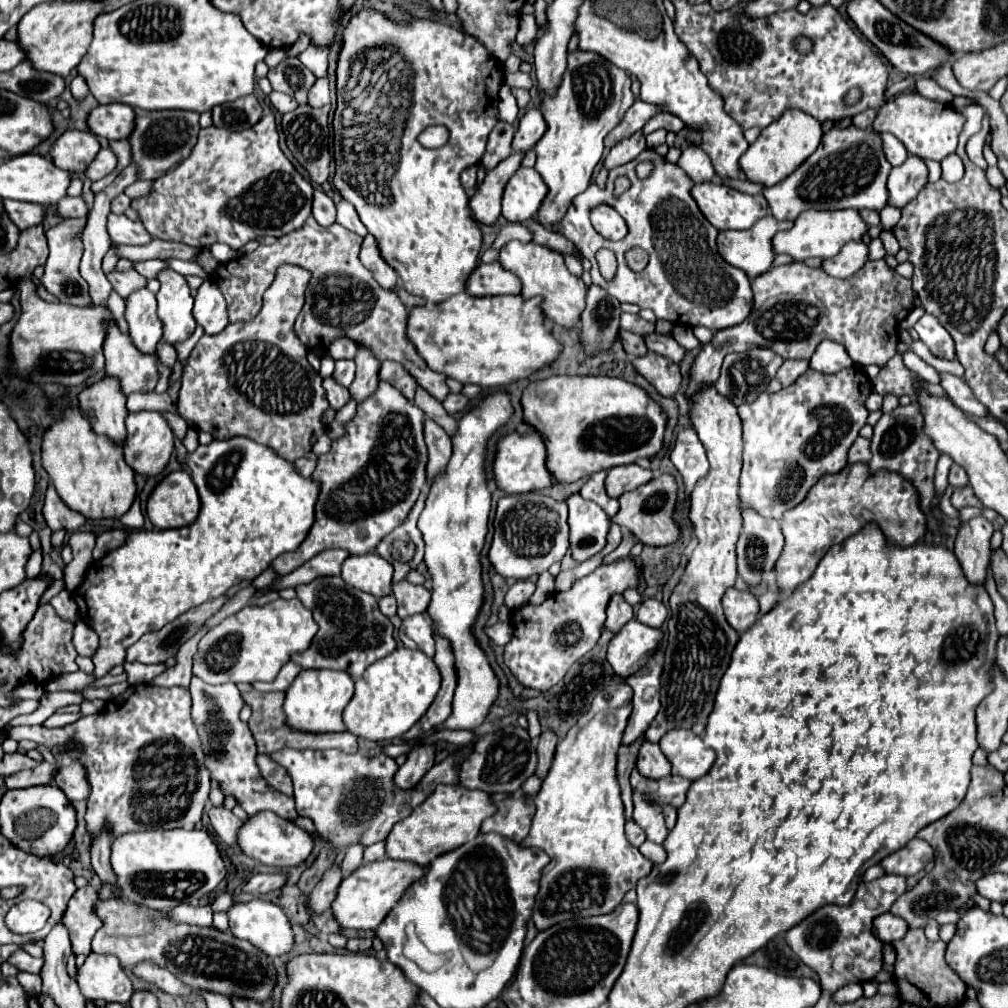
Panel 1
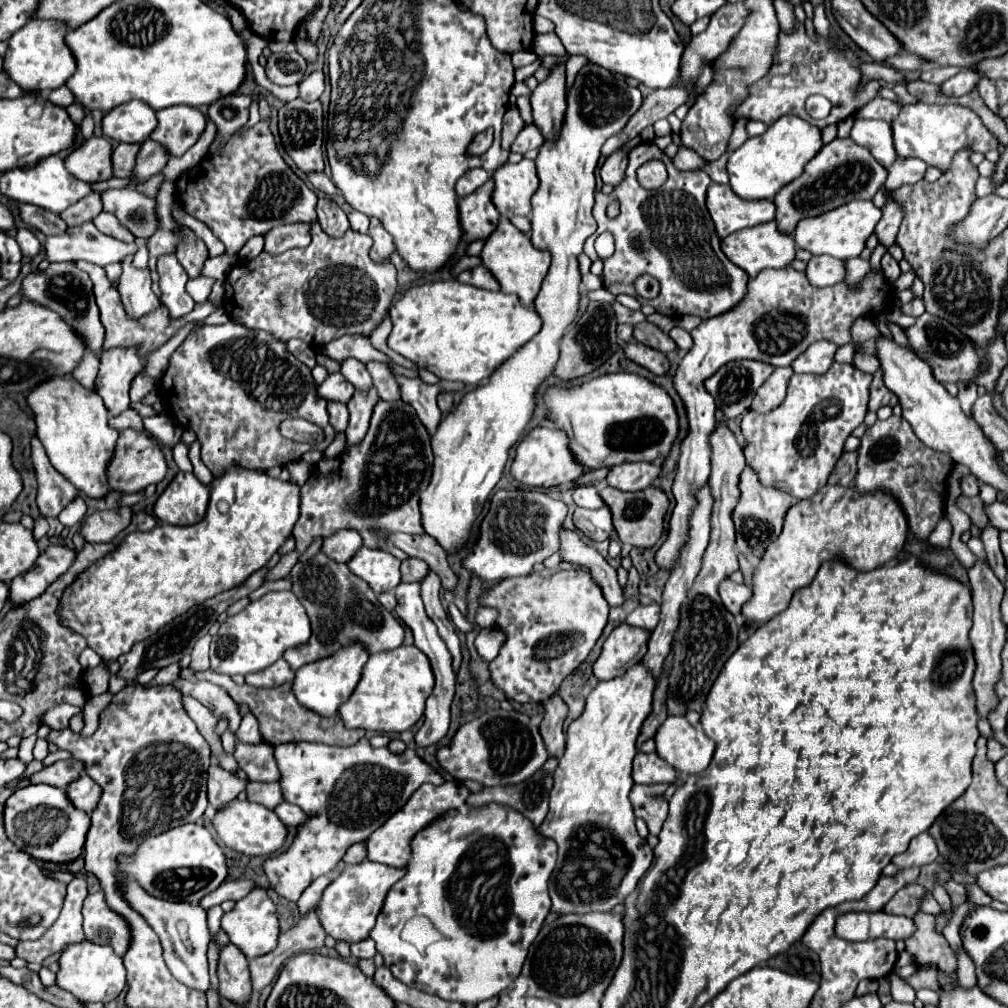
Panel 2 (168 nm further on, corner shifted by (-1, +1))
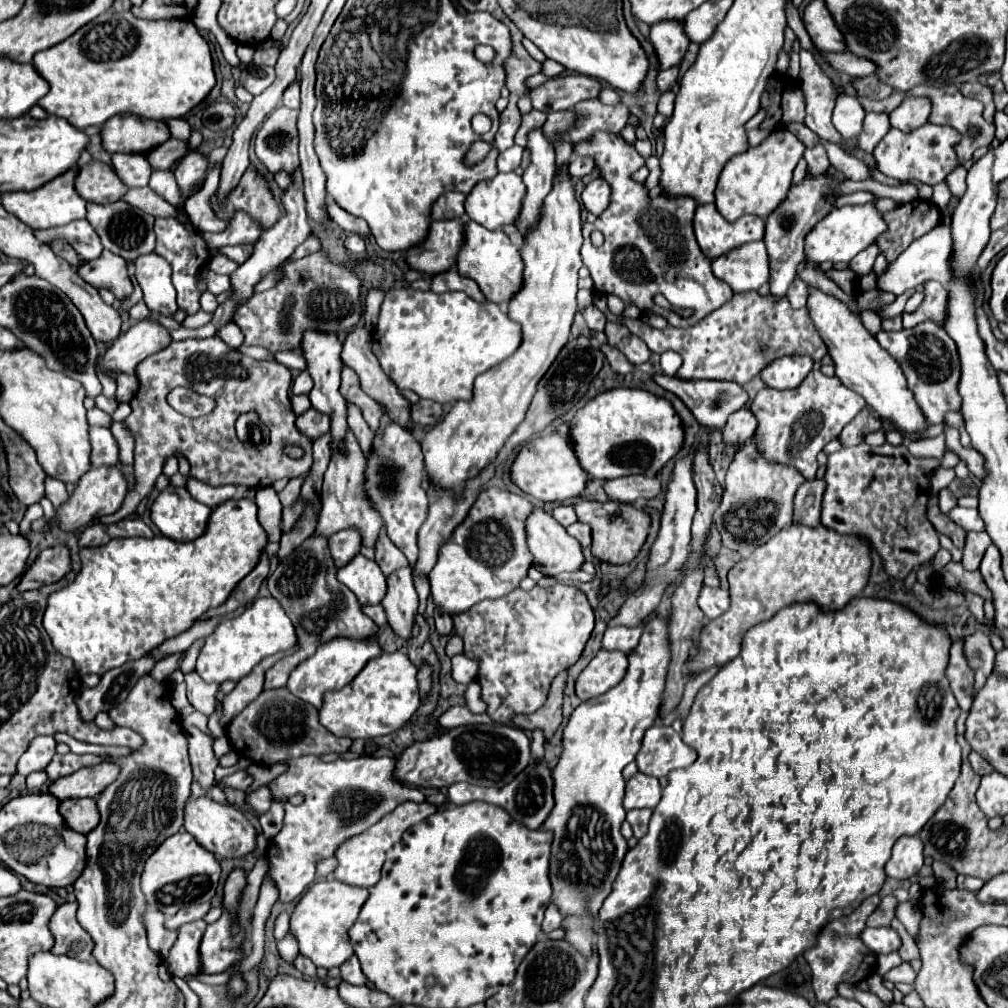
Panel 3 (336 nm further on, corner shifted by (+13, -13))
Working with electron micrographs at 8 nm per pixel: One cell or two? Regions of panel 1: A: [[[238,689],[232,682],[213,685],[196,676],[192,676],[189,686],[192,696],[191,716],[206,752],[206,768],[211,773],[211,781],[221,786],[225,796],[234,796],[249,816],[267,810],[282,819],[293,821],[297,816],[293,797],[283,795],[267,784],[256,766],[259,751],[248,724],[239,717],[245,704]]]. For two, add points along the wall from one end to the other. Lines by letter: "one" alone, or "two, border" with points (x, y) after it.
A: one

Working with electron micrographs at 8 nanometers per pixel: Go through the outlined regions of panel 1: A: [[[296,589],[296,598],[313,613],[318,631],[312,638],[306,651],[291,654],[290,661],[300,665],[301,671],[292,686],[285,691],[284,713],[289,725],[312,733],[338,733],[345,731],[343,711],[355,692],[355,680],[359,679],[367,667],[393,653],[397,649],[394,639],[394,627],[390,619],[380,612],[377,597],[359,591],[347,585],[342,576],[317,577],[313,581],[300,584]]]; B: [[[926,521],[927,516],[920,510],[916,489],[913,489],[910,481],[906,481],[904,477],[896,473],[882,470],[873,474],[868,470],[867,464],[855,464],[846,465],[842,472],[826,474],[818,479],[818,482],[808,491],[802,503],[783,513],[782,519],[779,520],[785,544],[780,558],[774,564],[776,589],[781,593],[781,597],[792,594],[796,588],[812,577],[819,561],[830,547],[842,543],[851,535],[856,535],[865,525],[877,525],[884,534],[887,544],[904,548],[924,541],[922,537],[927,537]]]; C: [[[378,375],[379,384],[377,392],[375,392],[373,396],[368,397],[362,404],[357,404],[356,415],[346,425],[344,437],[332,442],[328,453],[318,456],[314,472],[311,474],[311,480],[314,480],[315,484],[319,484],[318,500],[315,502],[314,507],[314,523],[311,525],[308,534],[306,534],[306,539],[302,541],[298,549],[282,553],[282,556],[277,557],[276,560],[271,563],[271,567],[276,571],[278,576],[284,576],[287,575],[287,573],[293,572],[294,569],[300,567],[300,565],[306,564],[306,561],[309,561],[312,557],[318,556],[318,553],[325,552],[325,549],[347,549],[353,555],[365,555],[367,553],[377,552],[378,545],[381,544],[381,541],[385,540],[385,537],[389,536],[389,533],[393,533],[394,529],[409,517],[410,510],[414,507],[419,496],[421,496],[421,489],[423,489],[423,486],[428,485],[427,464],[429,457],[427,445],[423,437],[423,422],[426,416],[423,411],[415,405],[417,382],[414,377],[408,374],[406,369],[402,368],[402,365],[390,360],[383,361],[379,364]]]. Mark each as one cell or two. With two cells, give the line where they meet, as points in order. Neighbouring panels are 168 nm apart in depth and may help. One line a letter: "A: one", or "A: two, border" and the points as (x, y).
A: two, border (301, 669), (333, 668), (345, 670), (354, 680)
B: one
C: two, border (379, 382), (391, 384), (410, 401), (414, 402)

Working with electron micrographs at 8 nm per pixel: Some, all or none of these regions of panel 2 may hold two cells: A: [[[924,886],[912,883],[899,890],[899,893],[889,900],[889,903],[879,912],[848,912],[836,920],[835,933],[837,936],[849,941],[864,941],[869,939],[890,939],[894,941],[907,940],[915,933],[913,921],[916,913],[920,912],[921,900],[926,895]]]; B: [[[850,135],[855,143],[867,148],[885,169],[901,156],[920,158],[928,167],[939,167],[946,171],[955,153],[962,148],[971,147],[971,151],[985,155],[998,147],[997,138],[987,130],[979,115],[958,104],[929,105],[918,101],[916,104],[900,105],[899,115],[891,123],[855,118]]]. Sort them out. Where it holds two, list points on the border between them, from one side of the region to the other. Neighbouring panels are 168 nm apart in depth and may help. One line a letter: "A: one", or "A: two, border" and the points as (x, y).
A: two, border (882, 911), (906, 915), (912, 919)
B: two, border (890, 123), (894, 150), (898, 155)

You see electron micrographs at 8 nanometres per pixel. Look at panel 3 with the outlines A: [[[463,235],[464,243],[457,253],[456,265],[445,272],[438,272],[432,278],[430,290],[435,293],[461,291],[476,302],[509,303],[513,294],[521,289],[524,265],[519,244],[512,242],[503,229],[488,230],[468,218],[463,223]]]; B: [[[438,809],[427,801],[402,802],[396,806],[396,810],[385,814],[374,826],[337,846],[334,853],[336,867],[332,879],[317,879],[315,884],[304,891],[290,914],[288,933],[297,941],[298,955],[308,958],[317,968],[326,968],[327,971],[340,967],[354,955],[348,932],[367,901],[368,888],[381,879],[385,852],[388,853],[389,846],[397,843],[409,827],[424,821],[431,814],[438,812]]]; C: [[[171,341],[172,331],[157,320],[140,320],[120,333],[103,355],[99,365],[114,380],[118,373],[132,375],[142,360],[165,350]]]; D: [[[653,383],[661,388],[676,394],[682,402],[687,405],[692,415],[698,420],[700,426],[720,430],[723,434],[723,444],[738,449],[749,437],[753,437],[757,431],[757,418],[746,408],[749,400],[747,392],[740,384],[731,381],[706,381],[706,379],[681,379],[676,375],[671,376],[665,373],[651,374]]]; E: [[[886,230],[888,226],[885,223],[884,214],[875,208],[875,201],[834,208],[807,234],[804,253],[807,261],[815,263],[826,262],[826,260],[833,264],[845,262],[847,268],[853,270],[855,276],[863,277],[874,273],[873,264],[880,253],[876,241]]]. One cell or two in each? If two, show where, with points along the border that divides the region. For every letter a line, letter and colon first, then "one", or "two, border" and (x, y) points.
A: two, border (455, 266), (462, 275), (470, 277), (478, 285), (480, 292), (486, 299)
B: two, border (332, 879), (334, 878), (345, 884), (365, 887), (367, 889)
C: one
D: two, border (744, 407), (737, 409), (726, 420), (721, 430)
E: two, border (875, 243), (873, 242), (859, 251), (846, 263)

